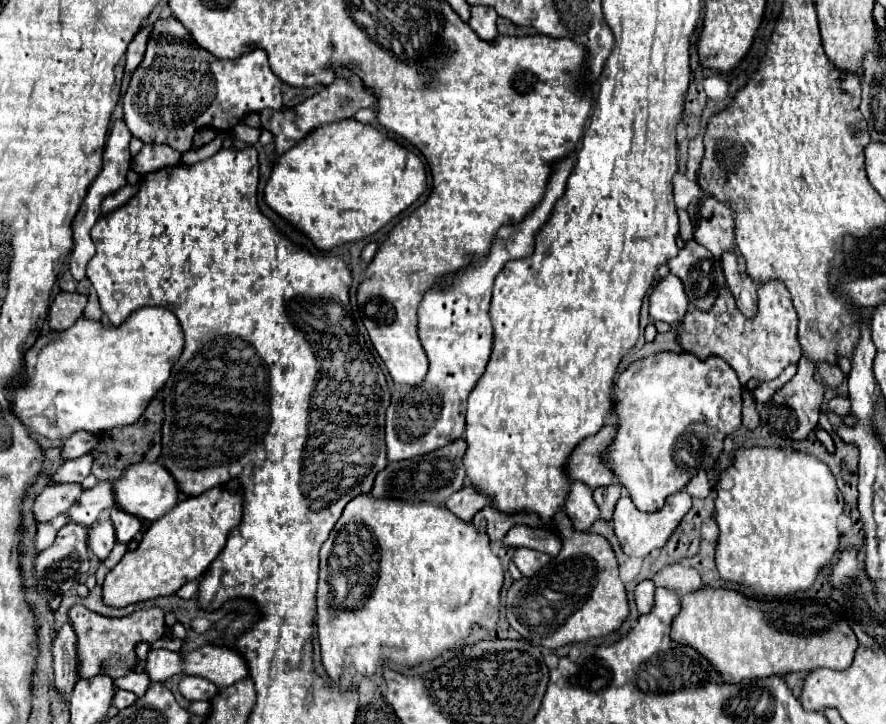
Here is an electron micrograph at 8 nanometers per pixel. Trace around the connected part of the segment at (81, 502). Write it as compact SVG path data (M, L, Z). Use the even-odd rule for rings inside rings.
M97 482L93 488L83 490L83 494L77 498L77 504L73 504L73 508L65 512L65 516L71 524L91 526L99 518L99 512L113 508L113 504L113 488L109 486L109 482Z

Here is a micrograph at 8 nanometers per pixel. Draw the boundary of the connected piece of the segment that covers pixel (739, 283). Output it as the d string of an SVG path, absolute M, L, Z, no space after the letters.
M725 252L725 256L721 256L721 264L723 264L727 286L737 300L737 308L745 316L755 316L757 286L753 284L753 280L749 280L743 256L739 252Z

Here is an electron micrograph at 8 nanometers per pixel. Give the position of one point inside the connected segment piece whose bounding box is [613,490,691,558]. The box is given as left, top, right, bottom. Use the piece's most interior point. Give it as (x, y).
(638, 533)

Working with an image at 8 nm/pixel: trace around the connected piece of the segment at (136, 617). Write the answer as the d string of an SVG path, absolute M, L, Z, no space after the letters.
M81 604L71 606L67 614L77 636L77 666L79 666L81 678L91 678L97 674L109 674L111 678L117 678L117 676L129 674L131 666L135 664L135 644L137 642L151 644L159 640L165 628L161 608L155 608L155 606L137 610L127 618L105 618L87 610Z

